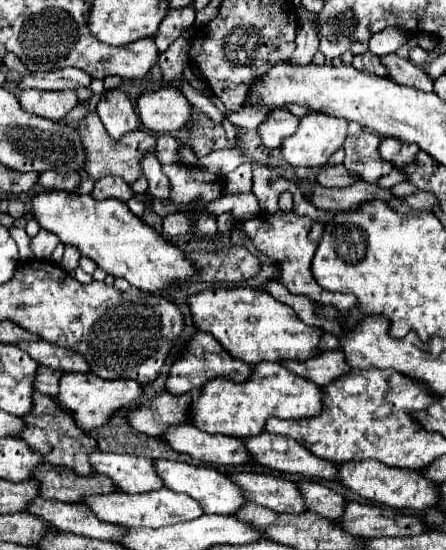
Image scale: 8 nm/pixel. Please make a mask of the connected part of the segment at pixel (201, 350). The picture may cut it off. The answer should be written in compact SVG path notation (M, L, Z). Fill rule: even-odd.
M198 332L192 342L188 344L184 356L180 360L176 360L170 368L170 376L168 376L168 382L166 382L166 390L174 396L180 396L180 394L186 394L194 388L204 388L210 380L214 378L230 378L234 382L246 382L250 376L252 376L252 366L246 366L244 362L238 362L234 358L230 358L230 354L220 346L220 342L208 334L208 332Z

